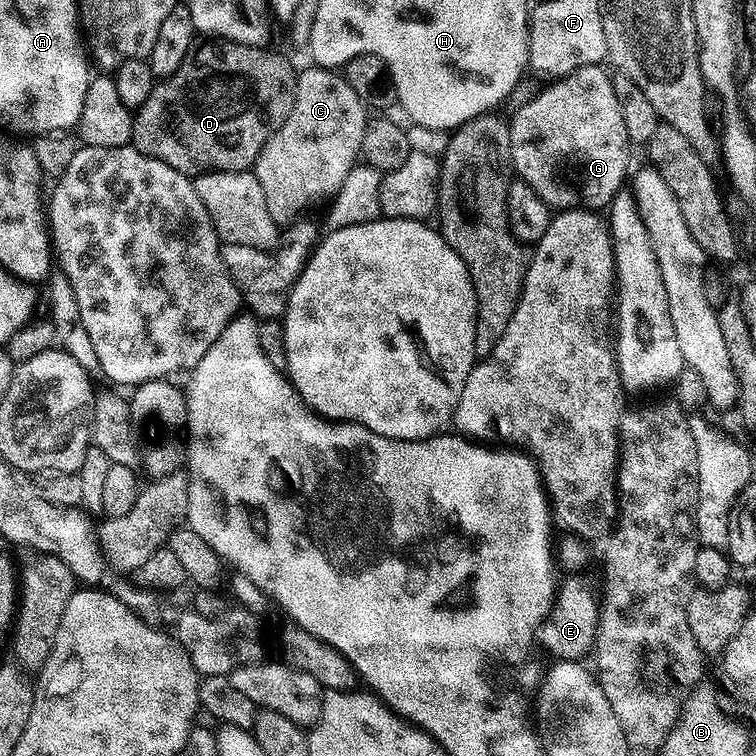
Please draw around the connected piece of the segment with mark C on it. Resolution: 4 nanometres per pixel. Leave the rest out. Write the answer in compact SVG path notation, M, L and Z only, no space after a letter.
M308 66L305 72L297 75L294 106L286 122L282 122L279 130L264 143L254 165L262 195L266 198L266 210L270 210L270 218L274 218L277 226L287 226L301 219L307 208L335 197L351 168L358 163L362 130L369 119L366 105L360 101L358 94L354 94L354 90L350 90L350 82L346 82L339 71Z

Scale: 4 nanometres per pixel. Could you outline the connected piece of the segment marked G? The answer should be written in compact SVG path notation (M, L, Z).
M591 64L574 70L569 76L553 79L549 88L537 91L531 100L519 105L510 119L511 167L516 167L515 175L531 186L538 198L548 203L549 209L604 210L609 207L617 192L625 187L629 175L630 141L626 134L626 122L622 122L618 94L614 94L612 76L602 69L600 64Z

